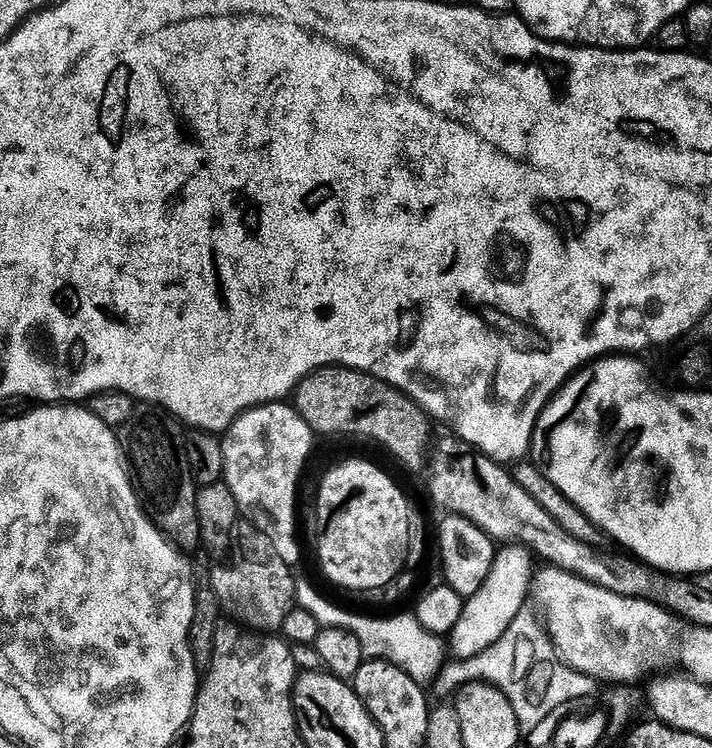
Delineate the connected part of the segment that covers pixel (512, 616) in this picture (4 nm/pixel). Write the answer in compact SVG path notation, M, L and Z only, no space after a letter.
M512 542L501 547L492 563L486 582L478 594L467 597L461 618L450 633L450 652L460 660L472 660L475 656L483 657L510 630L510 626L521 619L520 611L528 600L528 592L534 588L534 571L532 572L533 553L519 543Z

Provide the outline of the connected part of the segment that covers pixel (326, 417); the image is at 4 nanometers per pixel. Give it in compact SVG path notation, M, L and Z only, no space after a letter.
M319 368L317 372L311 372L307 378L296 387L294 393L294 407L300 413L313 433L324 436L369 436L380 444L385 444L406 467L412 472L425 471L430 460L428 447L432 444L433 421L427 412L412 400L405 392L372 376L369 372L360 372L357 368Z

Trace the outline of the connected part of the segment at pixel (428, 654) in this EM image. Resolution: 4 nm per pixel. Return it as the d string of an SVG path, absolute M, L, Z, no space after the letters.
M339 608L338 611L332 612L332 616L336 616L336 620L340 620L340 628L350 630L358 638L358 642L362 642L365 657L390 662L394 666L406 670L406 674L410 674L410 678L414 678L422 685L431 685L436 676L445 671L445 641L439 635L424 629L416 620L415 615L384 616L381 620L375 620L372 616L359 616L355 610L349 610L345 616L340 616Z

